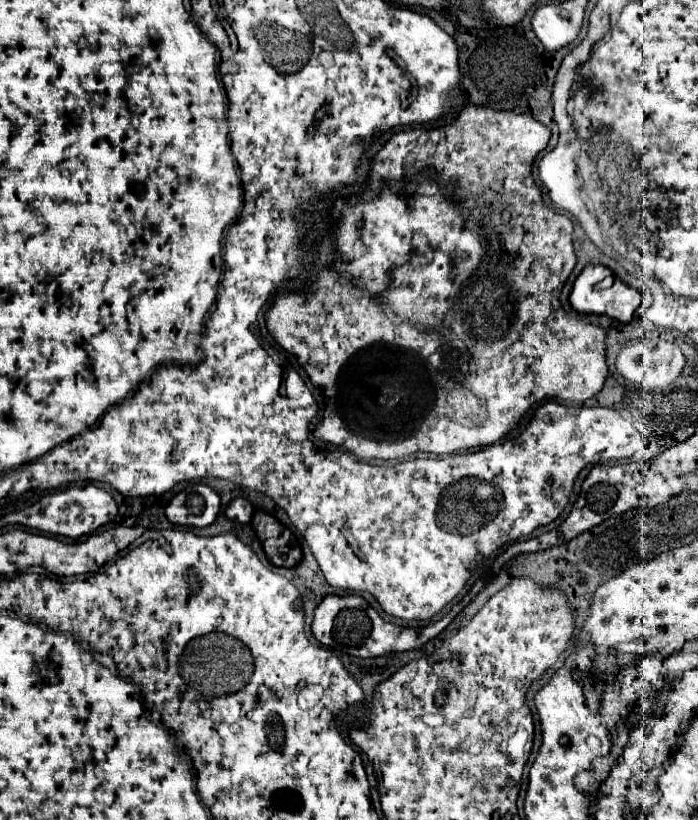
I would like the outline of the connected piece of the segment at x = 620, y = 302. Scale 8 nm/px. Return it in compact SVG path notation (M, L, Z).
M586 265L584 271L576 277L574 289L570 295L570 303L580 313L596 313L608 315L622 323L632 321L634 309L640 305L640 293L628 287L624 281L616 277L610 289L596 289L596 285L610 275L606 265Z

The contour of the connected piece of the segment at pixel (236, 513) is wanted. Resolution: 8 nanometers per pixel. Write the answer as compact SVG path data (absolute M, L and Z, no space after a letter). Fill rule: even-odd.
M242 497L232 499L230 505L226 507L226 517L232 521L238 521L238 523L248 523L252 513L254 513L254 507L250 505L248 499L242 499Z

